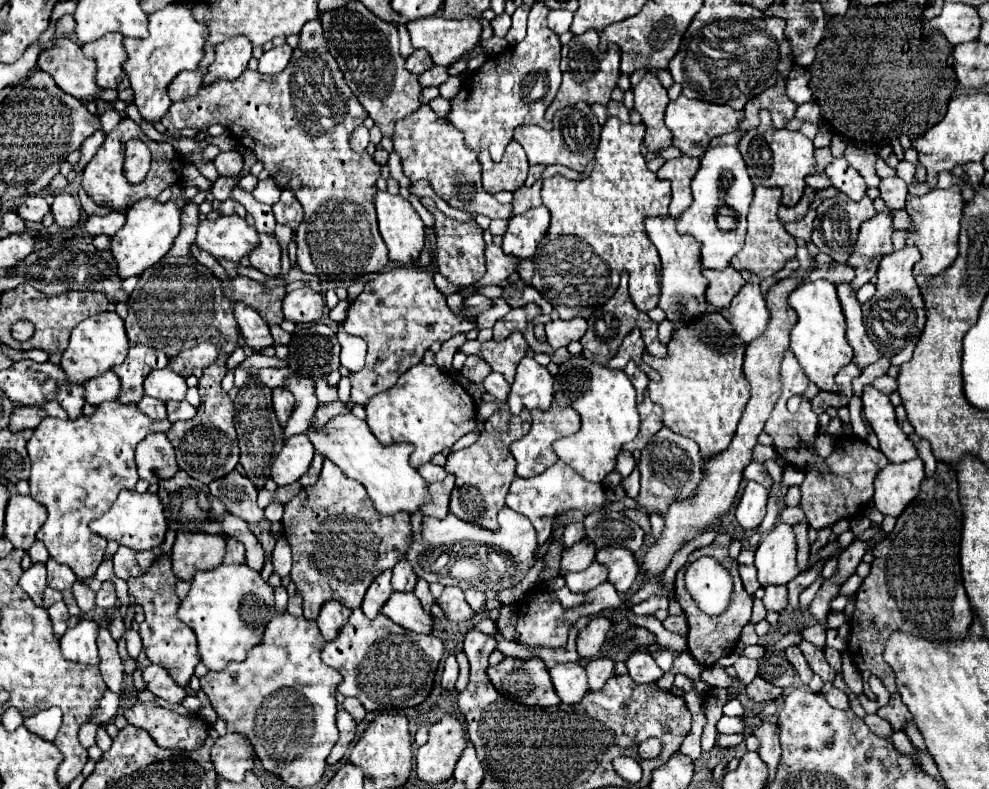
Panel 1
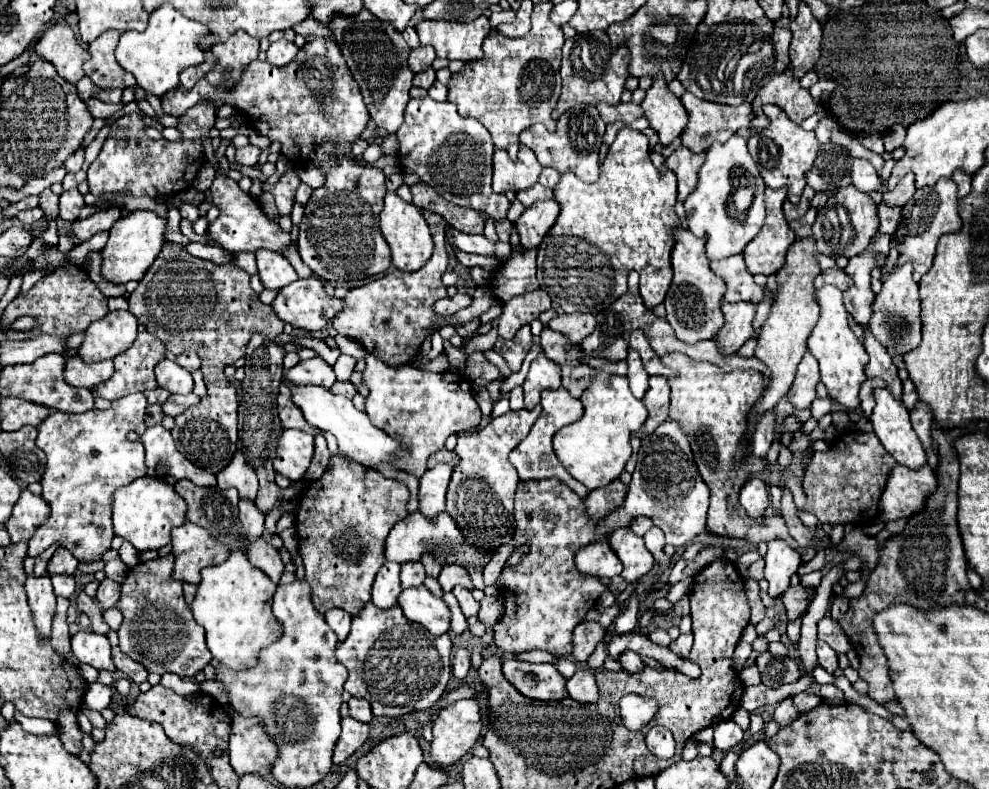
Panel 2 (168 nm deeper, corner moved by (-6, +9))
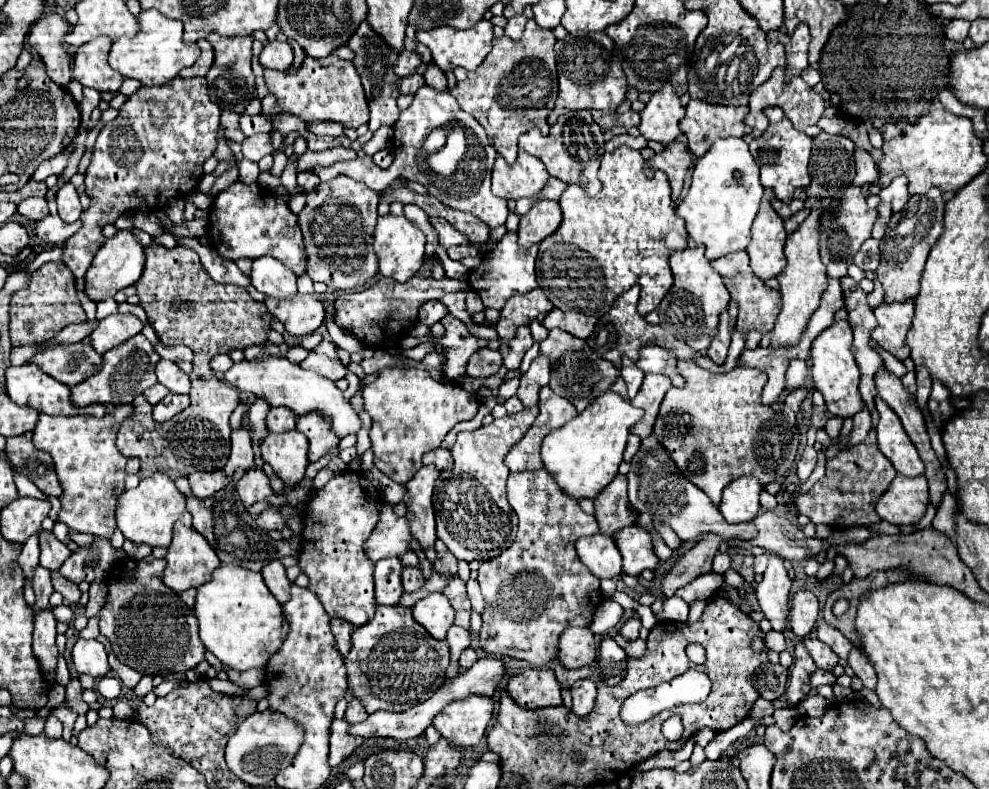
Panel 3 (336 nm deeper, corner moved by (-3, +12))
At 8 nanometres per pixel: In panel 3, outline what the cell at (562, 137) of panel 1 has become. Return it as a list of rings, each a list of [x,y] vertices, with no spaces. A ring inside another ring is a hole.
[[[565,112],[563,116],[559,116],[557,124],[551,126],[547,136],[543,136],[537,128],[519,136],[519,148],[539,158],[551,176],[567,184],[583,186],[589,196],[599,194],[601,184],[597,178],[597,170],[601,156],[605,154],[605,138],[601,128],[593,122],[591,112]]]

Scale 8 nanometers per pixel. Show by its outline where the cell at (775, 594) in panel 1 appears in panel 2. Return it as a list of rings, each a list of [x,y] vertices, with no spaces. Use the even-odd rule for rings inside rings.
[[[790,585],[782,595],[780,595],[780,601],[784,603],[786,611],[788,611],[788,619],[796,619],[798,615],[802,615],[808,607],[808,603],[804,603],[808,599],[808,593],[802,585]]]

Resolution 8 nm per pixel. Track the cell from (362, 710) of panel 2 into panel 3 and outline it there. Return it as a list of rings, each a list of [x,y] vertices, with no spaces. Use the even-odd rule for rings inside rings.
[[[353,698],[353,700],[349,702],[349,706],[347,706],[345,720],[347,720],[347,722],[363,722],[365,718],[367,718],[367,712],[365,712],[363,704],[361,704],[357,698]]]

